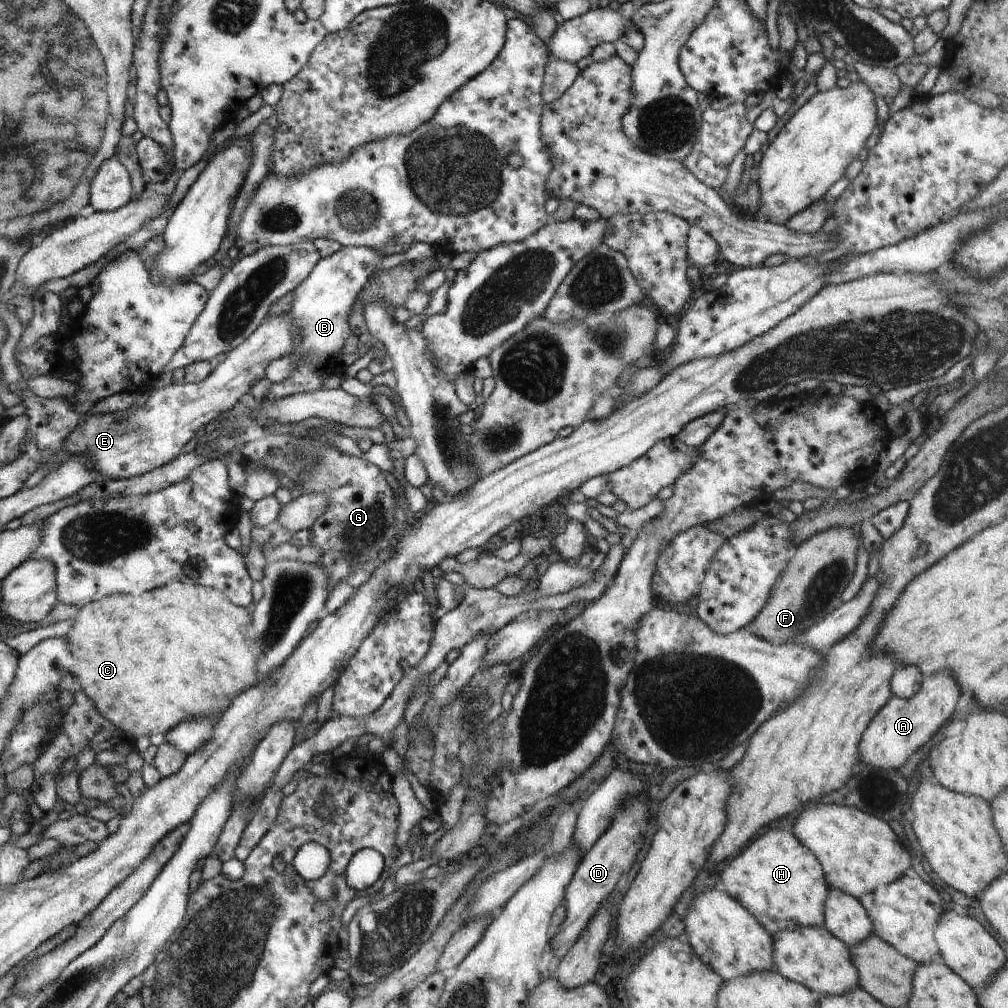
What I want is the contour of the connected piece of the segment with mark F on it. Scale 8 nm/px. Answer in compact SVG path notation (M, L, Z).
M836 527L817 532L797 544L780 574L780 580L772 586L768 602L752 620L752 634L775 645L792 644L810 626L836 610L842 603L840 598L844 588L854 576L860 539L859 533L851 527Z

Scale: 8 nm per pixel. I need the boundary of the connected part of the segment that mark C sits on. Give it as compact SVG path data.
M170 581L150 590L148 594L138 596L138 598L134 598L134 595L131 594L119 594L88 603L86 606L79 608L75 619L76 622L73 622L72 629L65 636L68 642L72 642L72 646L75 647L75 654L79 658L71 672L81 682L81 690L94 702L98 712L131 739L138 739L140 736L152 736L155 733L168 734L174 726L180 726L180 722L188 722L188 718L218 719L232 704L232 700L236 696L258 683L256 659L261 657L261 644L257 641L254 626L252 626L252 616L244 606L232 604L228 597L218 589L180 581Z

